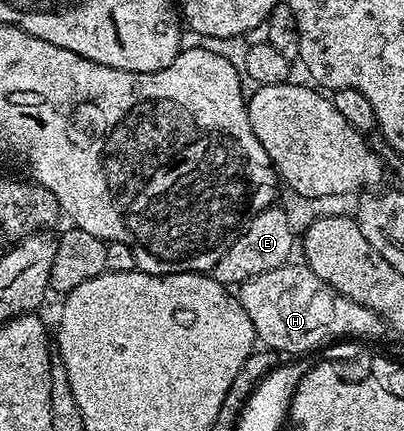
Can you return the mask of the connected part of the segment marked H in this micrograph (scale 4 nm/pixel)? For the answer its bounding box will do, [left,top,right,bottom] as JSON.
[238,263,386,355]

